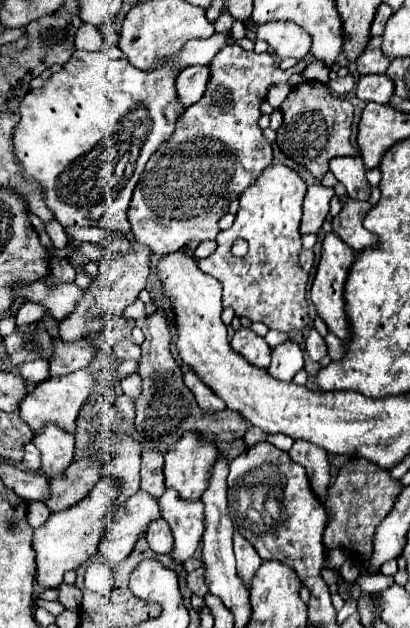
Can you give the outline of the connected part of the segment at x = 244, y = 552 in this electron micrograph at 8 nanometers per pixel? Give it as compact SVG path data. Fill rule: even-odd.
M233 534L233 548L235 548L235 558L237 558L237 572L241 578L245 578L245 584L249 586L255 570L261 566L261 558L257 558L257 552L241 534Z

